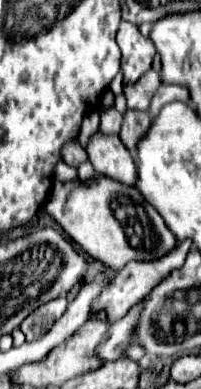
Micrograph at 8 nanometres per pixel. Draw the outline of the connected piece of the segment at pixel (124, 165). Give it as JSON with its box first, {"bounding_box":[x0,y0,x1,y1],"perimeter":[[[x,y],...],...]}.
{"bounding_box":[87,131,137,185],"perimeter":[[[95,131],[89,139],[87,155],[95,171],[113,177],[121,183],[133,185],[133,177],[137,169],[133,165],[131,153],[121,143],[119,135],[105,135],[101,131]]]}

